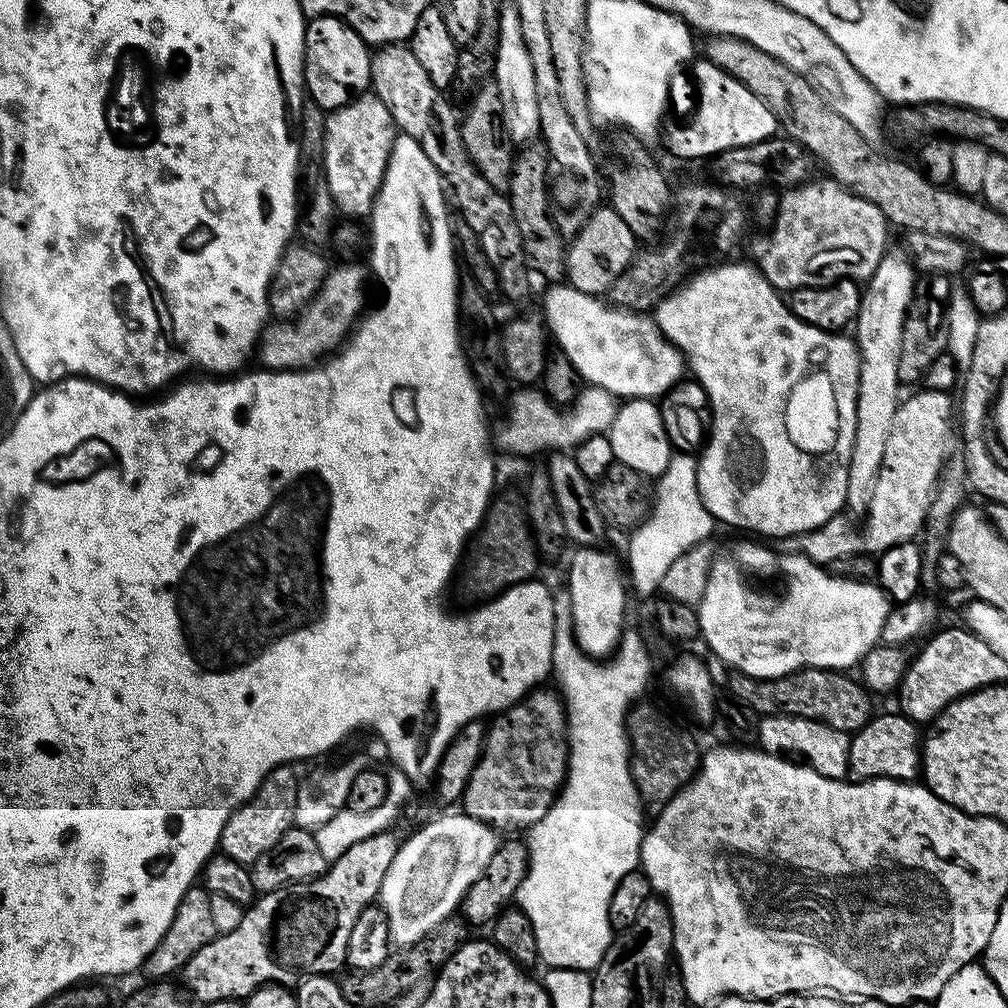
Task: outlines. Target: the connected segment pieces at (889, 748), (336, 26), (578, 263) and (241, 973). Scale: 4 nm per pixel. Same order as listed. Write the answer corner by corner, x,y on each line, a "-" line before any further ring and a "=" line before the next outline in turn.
898,712
875,715
866,727
849,739
849,779
854,782
873,779
913,781
920,772
920,732
916,728
915,721
=
313,16
304,29
304,87
307,95
325,113
346,106
365,95
372,82
370,46
337,16
=
601,204
592,212
592,216
578,231
569,243
565,253
565,277
567,283
586,294
602,296
611,287
612,281
619,278
623,271
631,265
638,252
638,238
626,225
626,222
615,208
608,204
=
388,830
380,831
376,836
358,841
337,860
331,861
325,872
316,879
263,893
245,911
236,929
219,933
209,944
202,946
198,954
194,954
185,962
182,969
185,984
183,987
190,996
192,991
191,999
201,1000
201,1005
204,1006
219,1000
243,1001
266,984
296,986
307,976
326,976
336,974
340,967
343,969
348,959
354,922
358,922
358,914
362,914
362,910
379,897
383,876
389,869
390,862
394,861
398,840
391,834

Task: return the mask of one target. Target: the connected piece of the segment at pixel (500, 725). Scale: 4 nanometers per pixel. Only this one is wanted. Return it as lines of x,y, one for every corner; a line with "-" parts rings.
521,702
515,708
508,709
507,718
500,718
493,728
489,727
484,741
484,751
479,762
470,774
468,784
464,787
462,797
463,815
472,816
476,821
491,825
496,830
502,828
521,828
527,830
539,822
552,808
561,785
568,772
568,753
566,744
561,739
562,732
552,725
552,720
544,716
544,708
540,704

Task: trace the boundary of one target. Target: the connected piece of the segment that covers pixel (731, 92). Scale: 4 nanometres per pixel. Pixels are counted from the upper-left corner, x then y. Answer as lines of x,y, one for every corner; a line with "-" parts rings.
703,58
697,59
692,68
696,70
699,100
690,120
668,132
668,146
674,155
680,158
712,158
732,148
769,140
777,133
779,120
763,99
754,95
742,82

